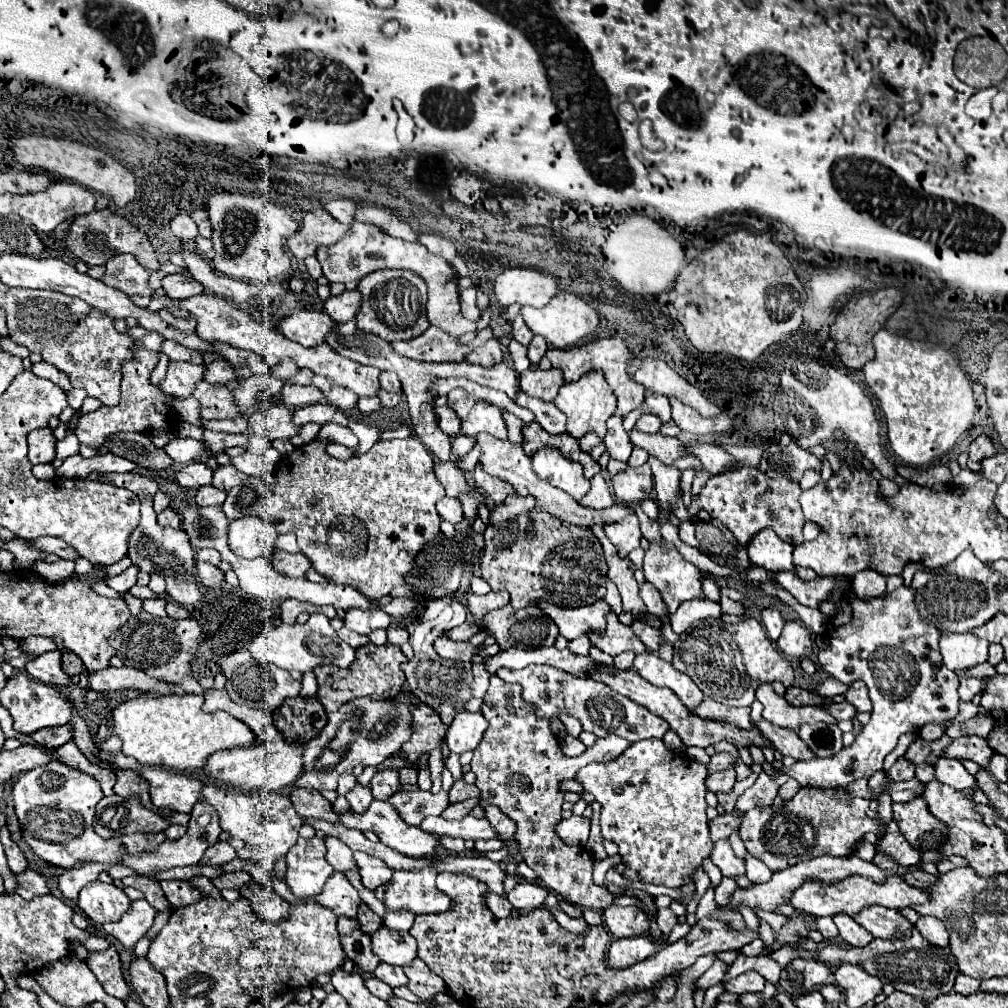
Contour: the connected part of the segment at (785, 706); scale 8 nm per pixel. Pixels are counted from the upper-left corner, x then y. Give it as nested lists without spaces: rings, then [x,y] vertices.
[[[762,684],[756,690],[756,698],[762,702],[764,712],[762,716],[782,728],[792,728],[798,730],[800,724],[804,722],[818,722],[818,720],[826,720],[836,724],[836,718],[832,718],[826,710],[816,708],[816,706],[792,706],[788,704],[782,696],[778,696],[772,688],[772,684]]]

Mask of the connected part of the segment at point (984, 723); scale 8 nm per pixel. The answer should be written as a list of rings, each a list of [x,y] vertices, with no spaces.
[[[978,714],[978,716],[970,718],[970,720],[962,722],[962,724],[952,724],[952,726],[948,726],[946,734],[948,734],[952,740],[954,740],[954,738],[960,738],[960,736],[970,736],[970,734],[976,734],[976,736],[986,738],[986,736],[992,732],[992,728],[994,728],[994,722],[992,722],[988,716]]]

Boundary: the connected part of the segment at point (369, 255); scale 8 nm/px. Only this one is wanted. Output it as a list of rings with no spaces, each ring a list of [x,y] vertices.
[[[354,222],[346,236],[338,240],[332,246],[322,246],[316,250],[316,258],[324,268],[324,276],[328,282],[352,282],[352,280],[362,280],[366,274],[382,270],[382,268],[404,268],[404,270],[414,270],[424,278],[428,284],[428,320],[430,324],[446,330],[450,336],[462,336],[466,332],[474,332],[476,324],[466,320],[460,312],[460,300],[458,300],[458,278],[454,268],[440,256],[430,254],[418,240],[408,242],[402,238],[394,238],[386,232],[382,232],[378,226],[372,224],[362,224]]]

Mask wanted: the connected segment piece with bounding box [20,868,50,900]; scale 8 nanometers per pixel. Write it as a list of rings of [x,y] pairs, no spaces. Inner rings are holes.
[[[28,868],[26,870],[26,892],[20,892],[20,896],[24,900],[32,900],[34,896],[42,896],[42,894],[48,894],[48,884],[46,884],[46,878],[40,876],[36,870]]]

